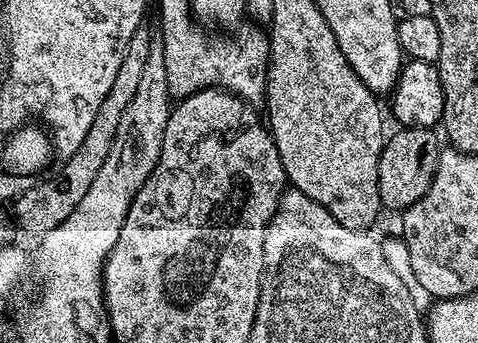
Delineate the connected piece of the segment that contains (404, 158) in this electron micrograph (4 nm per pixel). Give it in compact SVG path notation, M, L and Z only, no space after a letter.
M403 127L383 143L380 166L377 167L377 184L383 209L403 212L427 192L438 165L441 143L431 128Z

